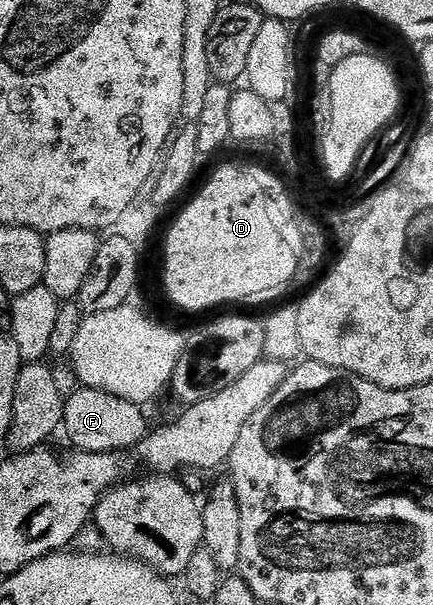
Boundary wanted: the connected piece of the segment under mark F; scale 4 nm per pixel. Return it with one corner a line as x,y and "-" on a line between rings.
79,387
71,396
65,398
66,410
62,413
62,425
64,433
70,436
70,441
75,450
83,453
121,453
123,451
133,450
139,443
145,439
148,432
146,417
141,408
131,404
130,401
120,399
111,393
105,393
99,389
87,389

